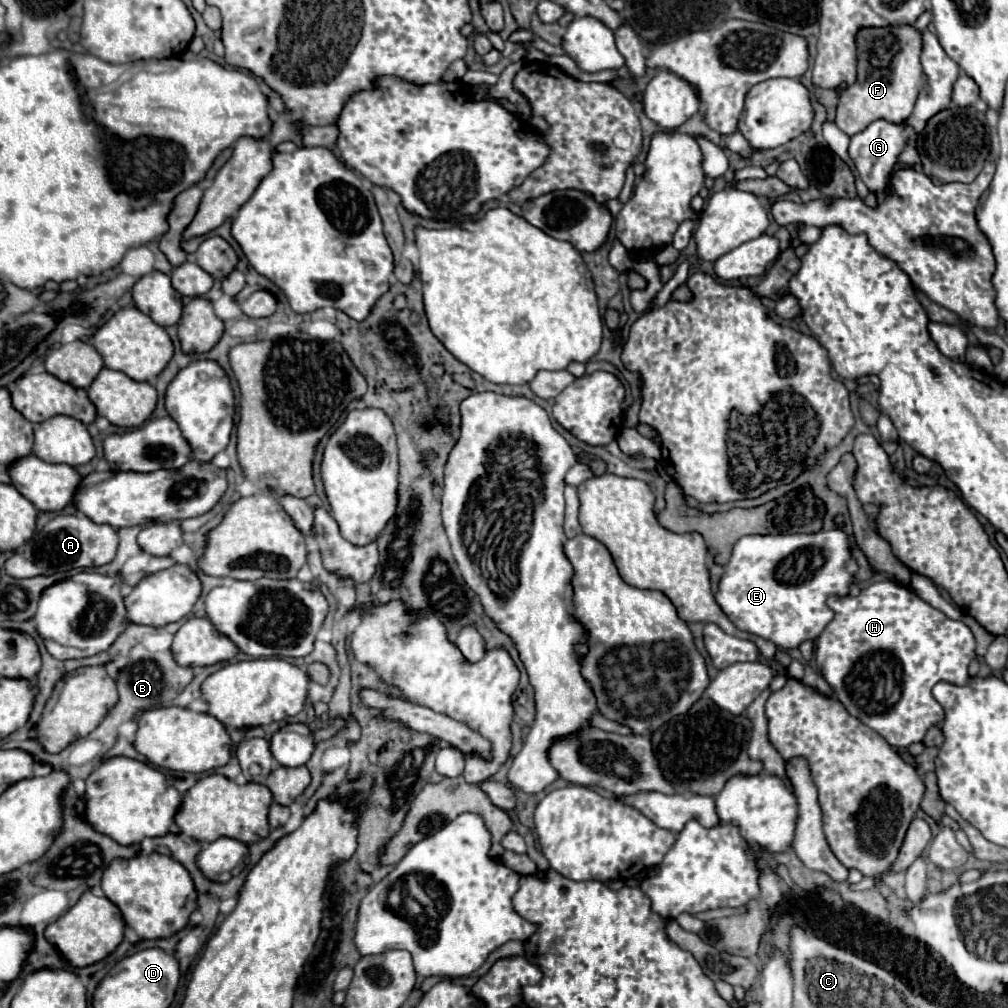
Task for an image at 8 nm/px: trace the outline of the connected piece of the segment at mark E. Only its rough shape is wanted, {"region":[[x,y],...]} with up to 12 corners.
{"region":[[843,529],[747,535],[715,599],[793,649],[857,581]]}

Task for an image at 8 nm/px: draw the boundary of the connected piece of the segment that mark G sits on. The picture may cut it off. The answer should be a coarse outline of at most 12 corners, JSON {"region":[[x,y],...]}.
{"region":[[873,121],[851,137],[849,157],[875,195],[913,137],[909,123]]}

